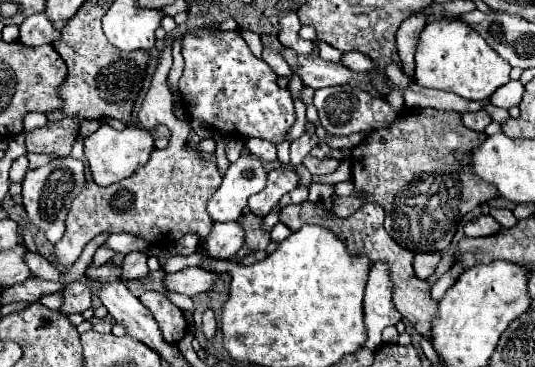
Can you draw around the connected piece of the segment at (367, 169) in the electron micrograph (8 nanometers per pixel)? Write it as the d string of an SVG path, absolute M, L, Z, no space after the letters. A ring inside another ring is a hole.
M407 109L401 119L403 121L393 123L391 129L365 135L365 139L351 149L349 163L355 193L337 197L333 213L339 217L353 215L363 205L359 193L365 193L365 201L379 203L385 209L385 229L401 247L413 253L443 251L451 245L465 213L483 201L499 197L497 187L477 179L469 167L473 147L479 147L487 135L469 131L461 123L461 115L453 111Z

